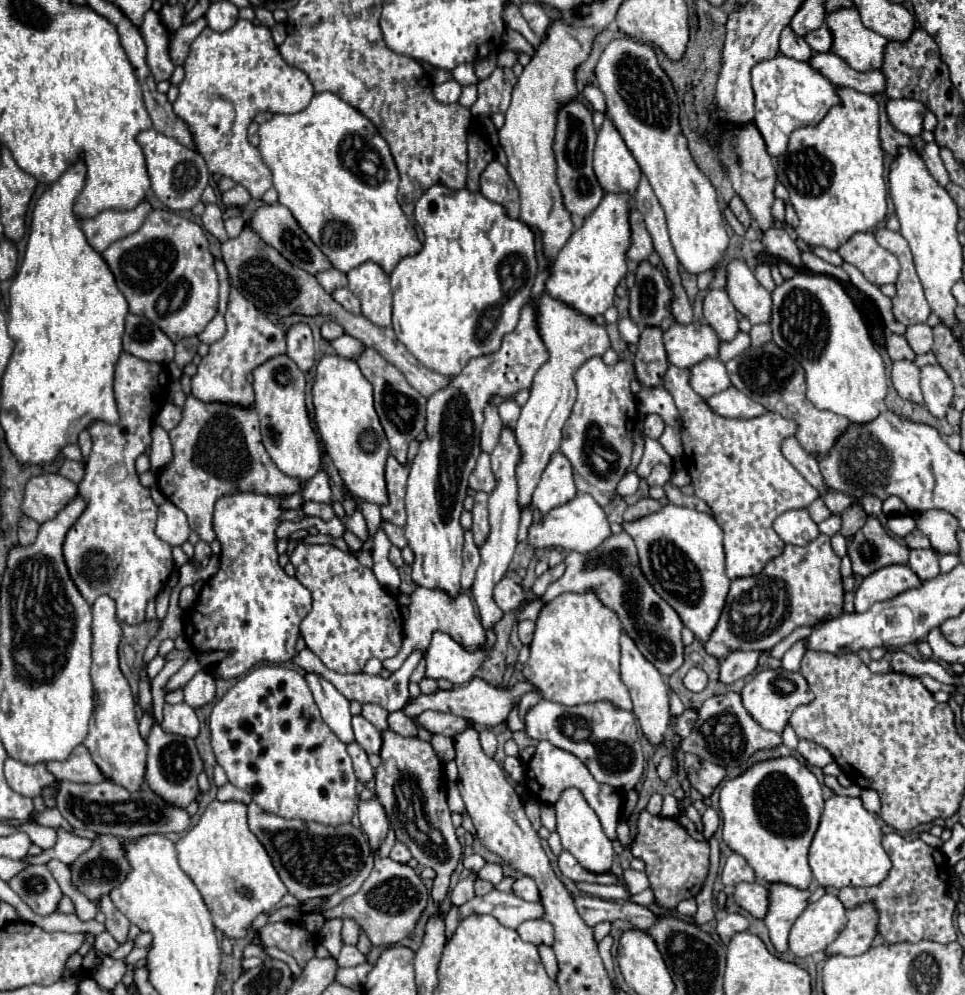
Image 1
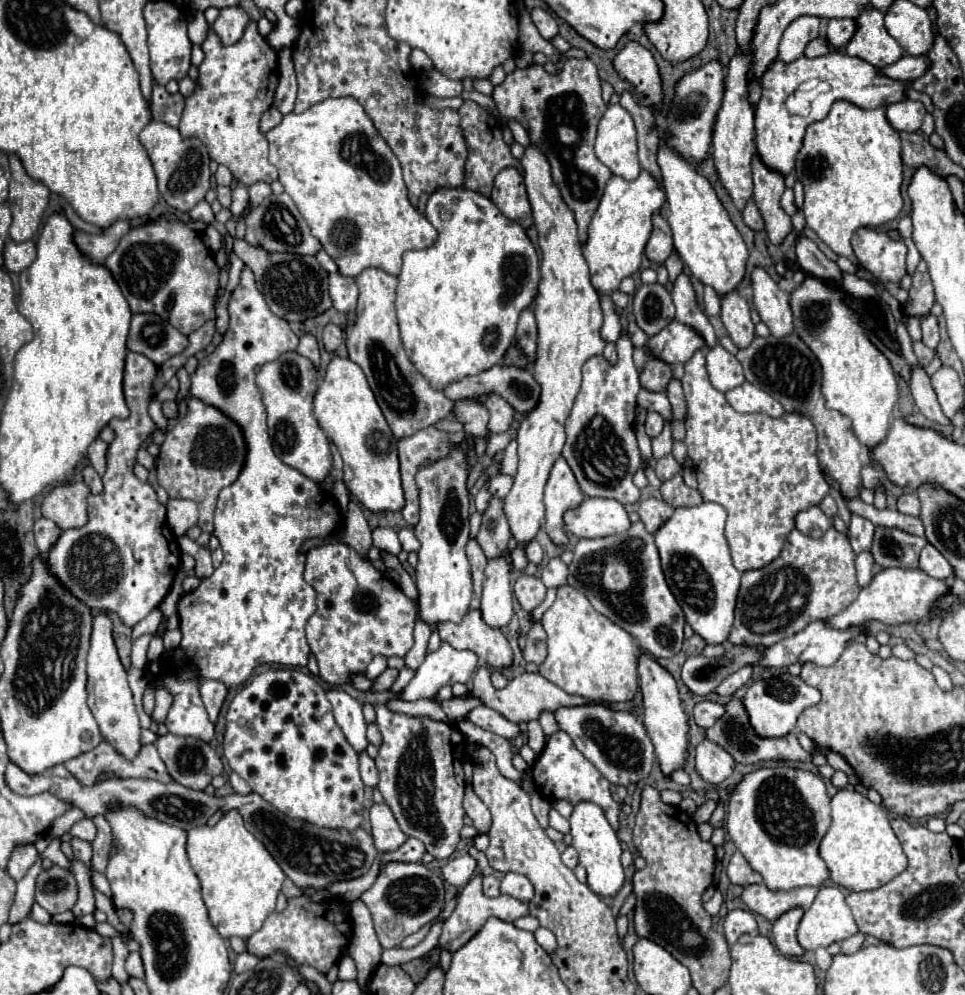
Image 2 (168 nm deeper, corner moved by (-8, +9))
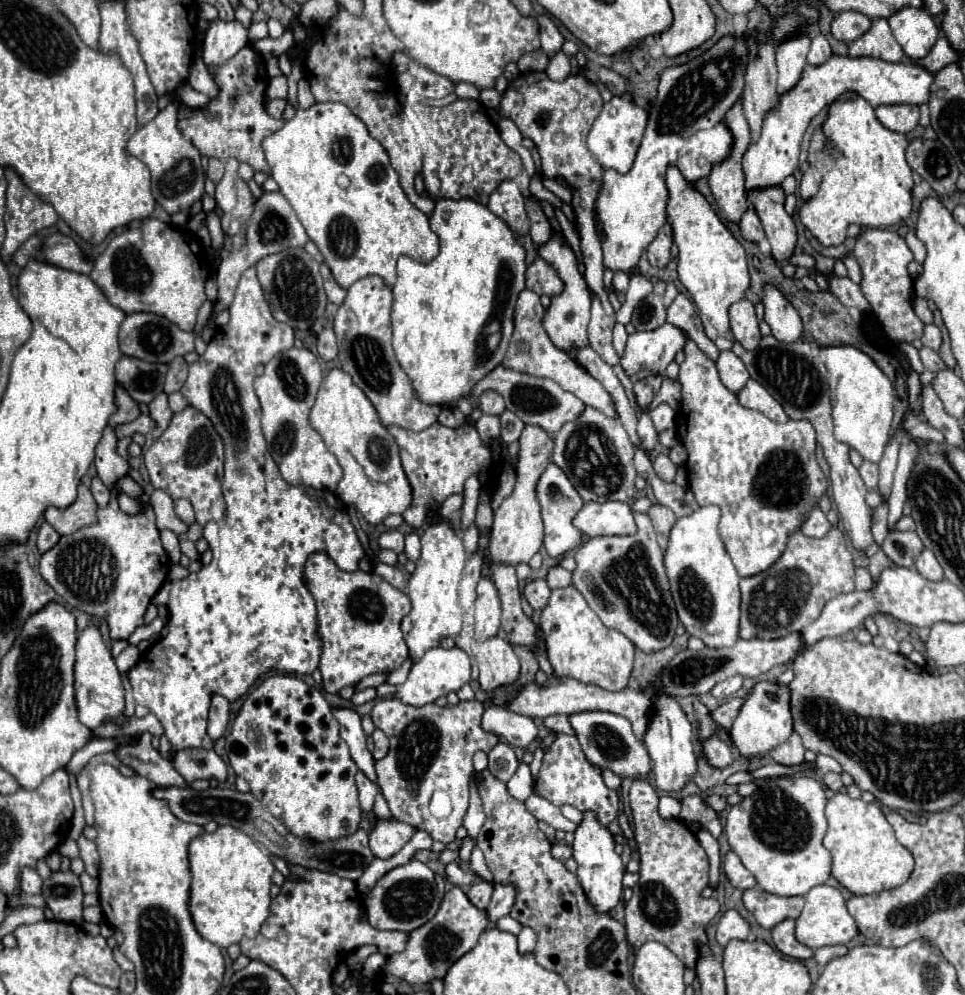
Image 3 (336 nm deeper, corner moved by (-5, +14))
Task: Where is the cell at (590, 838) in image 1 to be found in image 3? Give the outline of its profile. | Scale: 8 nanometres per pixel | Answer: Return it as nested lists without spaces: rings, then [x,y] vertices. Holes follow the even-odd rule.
[[[593,810],[583,812],[583,820],[575,828],[575,840],[571,846],[573,846],[573,858],[579,864],[579,868],[577,868],[579,882],[585,890],[589,902],[595,906],[595,910],[607,912],[613,906],[617,906],[621,900],[621,894],[623,894],[624,888],[621,886],[621,880],[625,874],[625,866],[615,852],[613,834],[609,832],[607,826],[599,824],[597,814]]]

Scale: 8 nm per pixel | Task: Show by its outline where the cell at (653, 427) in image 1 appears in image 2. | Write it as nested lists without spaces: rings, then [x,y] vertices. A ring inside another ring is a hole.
[[[648,413],[648,419],[646,419],[646,435],[648,437],[656,437],[656,435],[660,435],[662,427],[664,427],[664,419],[658,413]]]

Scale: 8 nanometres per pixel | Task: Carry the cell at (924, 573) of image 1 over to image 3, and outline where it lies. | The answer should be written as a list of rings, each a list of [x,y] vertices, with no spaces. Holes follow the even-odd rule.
[[[923,550],[919,554],[919,558],[915,562],[915,568],[927,580],[943,580],[943,568],[939,566],[939,562],[937,562],[935,554],[931,554],[931,550]]]

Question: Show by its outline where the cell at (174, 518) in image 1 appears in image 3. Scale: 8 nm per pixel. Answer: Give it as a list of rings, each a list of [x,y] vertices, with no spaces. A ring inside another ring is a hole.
[[[183,498],[175,500],[175,514],[177,514],[185,524],[193,524],[193,522],[196,521],[191,502],[187,502],[187,500],[183,500]]]

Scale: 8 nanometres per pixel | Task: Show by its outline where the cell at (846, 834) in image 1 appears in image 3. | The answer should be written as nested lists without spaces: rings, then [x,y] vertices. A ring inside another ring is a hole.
[[[837,792],[825,810],[829,828],[823,838],[823,846],[833,858],[833,876],[841,886],[853,894],[875,894],[901,886],[913,872],[913,856],[903,848],[891,824],[875,802],[865,804],[861,798],[855,800],[847,792]]]

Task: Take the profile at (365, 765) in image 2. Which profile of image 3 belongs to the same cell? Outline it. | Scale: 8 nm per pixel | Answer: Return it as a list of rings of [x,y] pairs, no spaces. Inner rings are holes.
[[[357,772],[357,790],[359,790],[359,802],[361,802],[361,808],[367,812],[373,808],[373,800],[375,800],[375,794],[379,792],[379,786],[369,780],[363,772]]]

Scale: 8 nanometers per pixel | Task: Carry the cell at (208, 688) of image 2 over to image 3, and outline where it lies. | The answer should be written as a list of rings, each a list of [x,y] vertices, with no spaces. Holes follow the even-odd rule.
[[[221,694],[211,696],[211,708],[209,708],[209,736],[213,740],[221,738],[229,722],[229,700],[223,698]]]

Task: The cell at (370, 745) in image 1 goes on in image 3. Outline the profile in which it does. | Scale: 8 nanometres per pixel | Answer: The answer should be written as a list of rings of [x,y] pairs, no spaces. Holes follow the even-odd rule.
[[[375,728],[375,730],[373,730],[371,738],[373,738],[373,742],[375,742],[373,758],[375,758],[375,760],[379,760],[379,758],[383,758],[383,756],[387,754],[387,748],[389,748],[389,740],[387,740],[387,736],[385,736],[385,734],[383,734],[379,728]]]

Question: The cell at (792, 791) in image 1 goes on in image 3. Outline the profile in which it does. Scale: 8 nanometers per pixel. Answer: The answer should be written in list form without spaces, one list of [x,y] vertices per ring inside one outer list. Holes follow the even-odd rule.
[[[799,776],[799,778],[769,778],[761,788],[757,788],[755,794],[745,796],[739,804],[731,806],[725,820],[729,846],[741,858],[743,866],[751,870],[759,888],[777,896],[797,896],[797,894],[805,896],[813,886],[825,884],[825,880],[831,876],[831,854],[821,844],[827,830],[825,804],[827,794],[823,784],[813,776]]]

